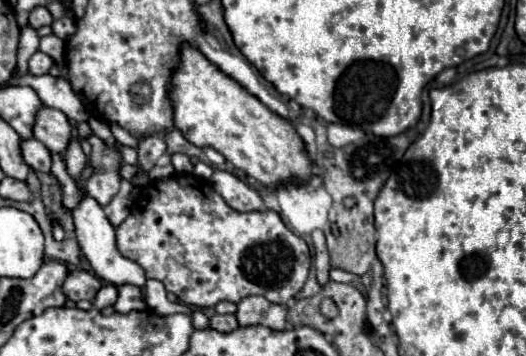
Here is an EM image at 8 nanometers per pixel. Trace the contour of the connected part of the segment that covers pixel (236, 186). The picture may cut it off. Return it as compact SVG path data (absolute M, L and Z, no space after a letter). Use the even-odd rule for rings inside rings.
M215 171L211 175L211 185L213 189L227 201L229 207L233 207L235 211L263 211L263 199L261 195L251 189L247 183L243 183L241 179L237 179L233 173L229 171Z

